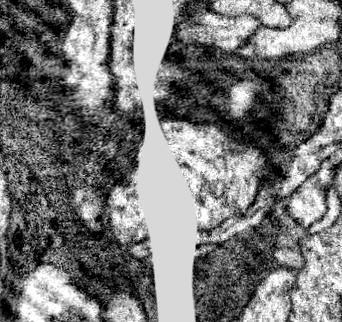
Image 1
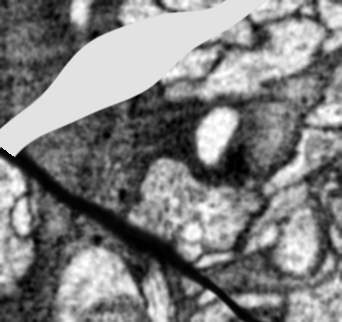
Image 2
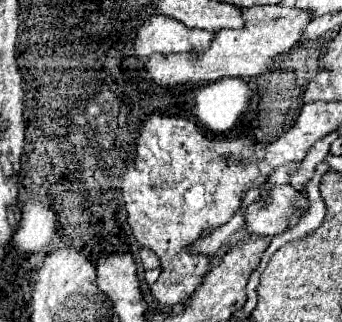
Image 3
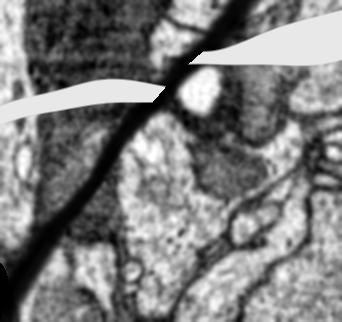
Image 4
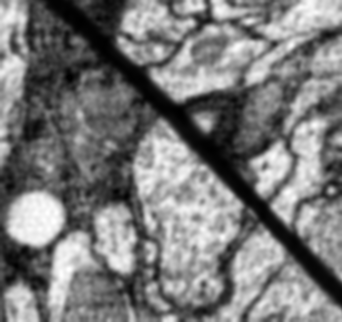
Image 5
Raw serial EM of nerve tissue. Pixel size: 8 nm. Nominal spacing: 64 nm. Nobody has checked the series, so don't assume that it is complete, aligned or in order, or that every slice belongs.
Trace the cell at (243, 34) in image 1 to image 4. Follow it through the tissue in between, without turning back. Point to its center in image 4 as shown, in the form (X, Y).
(166, 40)

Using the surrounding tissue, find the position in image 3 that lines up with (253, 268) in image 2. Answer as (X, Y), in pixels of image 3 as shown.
(250, 236)

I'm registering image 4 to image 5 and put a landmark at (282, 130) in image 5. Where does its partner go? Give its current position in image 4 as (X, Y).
(285, 121)

